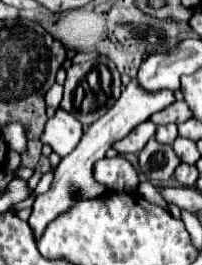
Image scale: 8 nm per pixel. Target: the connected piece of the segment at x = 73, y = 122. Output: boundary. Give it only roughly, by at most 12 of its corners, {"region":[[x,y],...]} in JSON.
{"region":[[58,107],[40,141],[60,157],[78,145],[84,131],[72,113]]}

